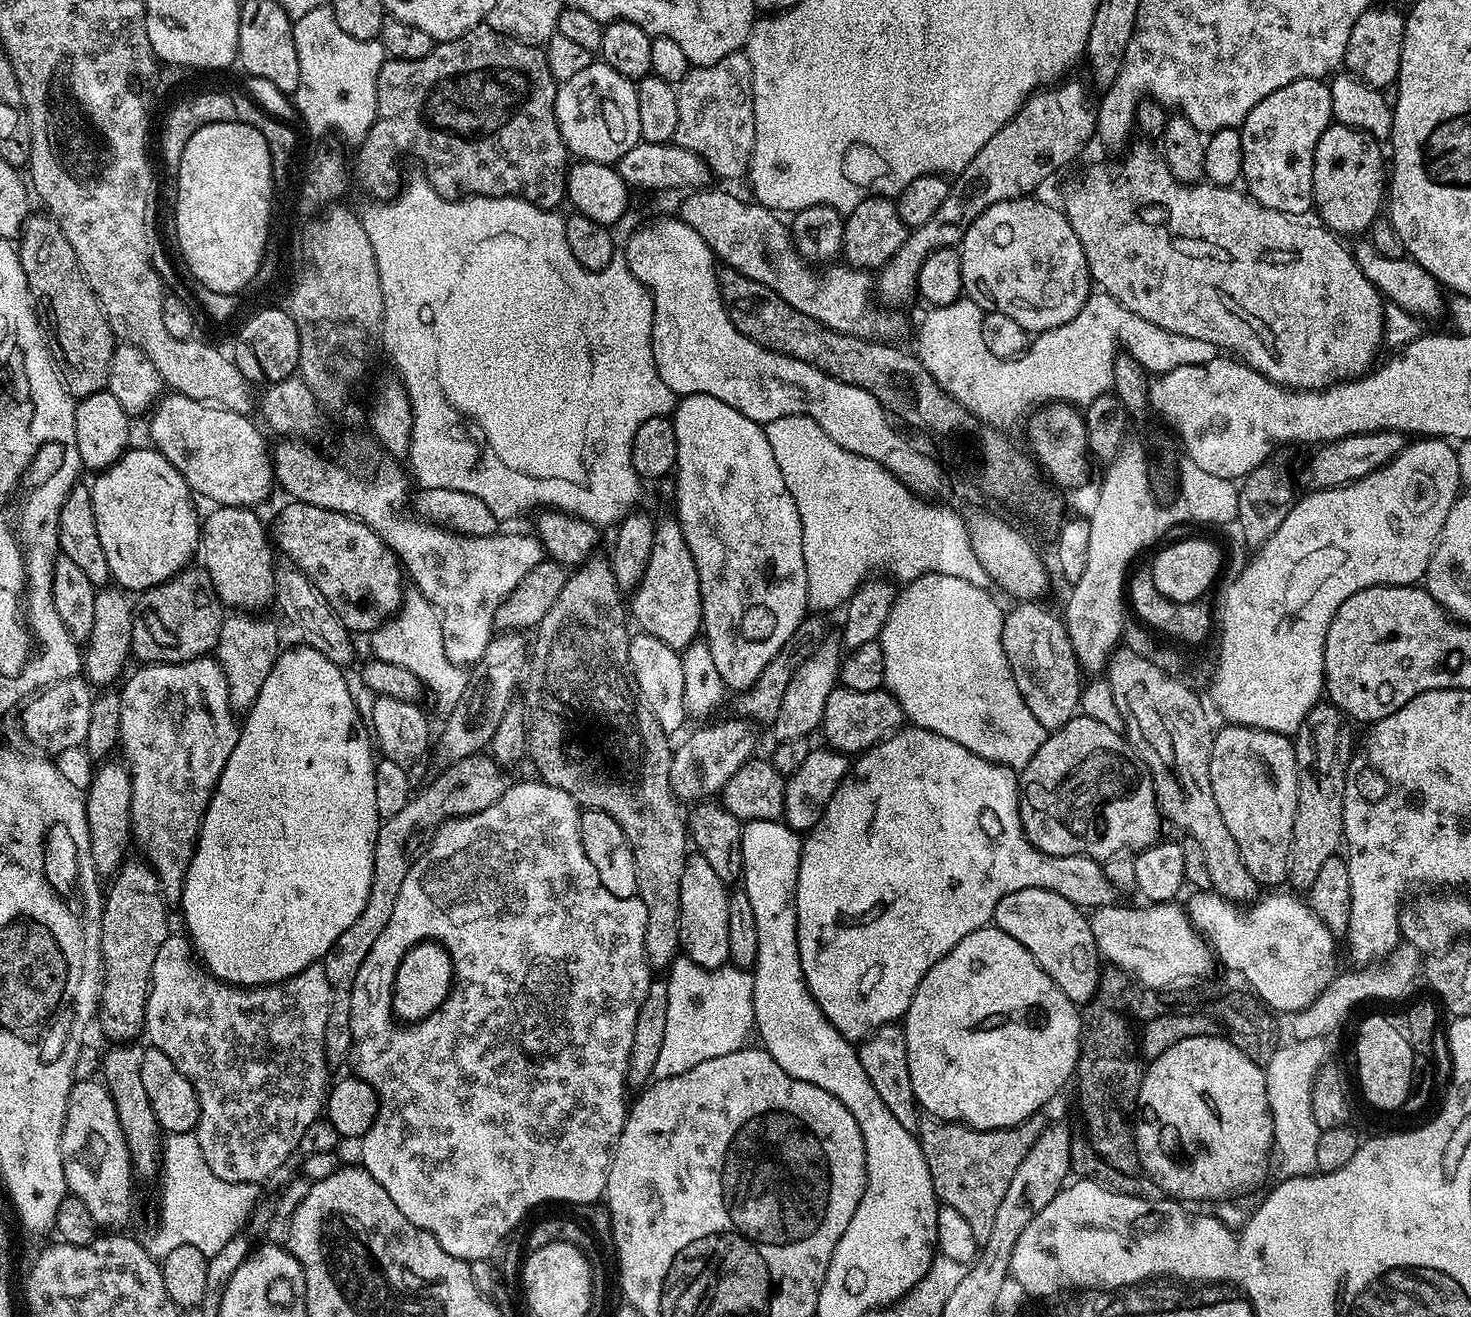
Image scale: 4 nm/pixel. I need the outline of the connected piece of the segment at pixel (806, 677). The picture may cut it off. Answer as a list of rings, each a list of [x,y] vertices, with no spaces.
[[[826,638],[813,648],[811,654],[798,666],[798,670],[790,678],[790,686],[786,686],[786,695],[782,698],[782,710],[778,710],[778,718],[770,725],[770,732],[776,735],[777,741],[794,738],[811,737],[811,732],[824,723],[826,698],[838,687],[840,678],[840,661],[842,644],[839,639]]]

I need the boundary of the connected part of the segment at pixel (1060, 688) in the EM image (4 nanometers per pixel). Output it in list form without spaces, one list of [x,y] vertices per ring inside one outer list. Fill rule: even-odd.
[[[1020,602],[1017,608],[1008,608],[1002,626],[1002,650],[1006,650],[1006,662],[1014,674],[1018,694],[1030,706],[1030,714],[1042,722],[1045,730],[1066,726],[1080,707],[1082,669],[1074,654],[1074,646],[1068,637],[1068,627],[1040,602]]]

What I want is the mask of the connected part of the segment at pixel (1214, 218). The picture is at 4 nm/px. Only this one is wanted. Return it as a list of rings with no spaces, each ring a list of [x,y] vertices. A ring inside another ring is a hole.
[[[1133,143],[1127,149],[1128,157],[1120,164],[1120,172],[1112,164],[1092,164],[1084,172],[1084,177],[1064,196],[1062,211],[1068,217],[1070,226],[1074,226],[1074,234],[1082,242],[1082,250],[1086,254],[1088,274],[1096,280],[1103,291],[1108,292],[1126,310],[1138,314],[1138,318],[1146,318],[1146,322],[1154,322],[1154,326],[1162,326],[1162,330],[1174,330],[1174,334],[1187,334],[1190,338],[1206,338],[1206,342],[1214,342],[1217,349],[1235,354],[1243,363],[1248,364],[1256,372],[1261,372],[1268,380],[1281,384],[1283,388],[1293,390],[1319,390],[1329,388],[1331,384],[1339,384],[1341,380],[1359,378],[1373,367],[1372,359],[1376,351],[1382,348],[1384,338],[1385,301],[1379,289],[1375,288],[1359,269],[1353,253],[1344,249],[1345,241],[1335,232],[1329,232],[1319,223],[1303,224],[1300,218],[1293,218],[1286,212],[1270,210],[1262,206],[1247,191],[1236,186],[1221,186],[1201,182],[1183,184],[1170,174],[1163,155],[1156,152],[1151,143]]]

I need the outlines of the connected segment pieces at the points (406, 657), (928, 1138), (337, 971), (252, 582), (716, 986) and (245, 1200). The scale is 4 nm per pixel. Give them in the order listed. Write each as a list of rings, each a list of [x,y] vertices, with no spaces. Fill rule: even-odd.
[[[405,591],[400,611],[379,630],[371,633],[370,640],[373,650],[376,651],[373,652],[375,659],[410,670],[427,691],[429,688],[438,699],[444,700],[445,709],[451,710],[458,698],[462,698],[462,690],[466,690],[468,685],[468,672],[463,667],[452,664],[450,658],[446,658],[446,650],[442,646],[440,614],[419,591]]]
[[[1038,1111],[1030,1119],[1012,1128],[986,1128],[986,1136],[982,1135],[982,1128],[969,1128],[959,1122],[937,1122],[932,1118],[921,1119],[918,1139],[922,1154],[926,1158],[926,1166],[930,1166],[930,1178],[934,1182],[936,1199],[943,1207],[958,1210],[958,1214],[966,1218],[970,1230],[974,1230],[977,1242],[990,1238],[998,1194],[1003,1194],[1014,1179],[1014,1164],[1012,1168],[994,1168],[986,1152],[1012,1150],[1012,1154],[1030,1154],[1030,1146],[1038,1142],[1038,1138],[1050,1123],[1049,1117],[1044,1115],[1043,1111]]]
[[[477,754],[462,758],[462,762],[454,762],[454,766],[441,768],[436,777],[417,791],[410,802],[397,816],[381,823],[378,838],[374,846],[374,878],[370,886],[370,894],[362,914],[350,926],[350,930],[342,930],[330,946],[323,958],[326,978],[330,978],[332,987],[332,1009],[330,1018],[326,1018],[326,1058],[329,1065],[336,1066],[349,1059],[352,1051],[352,1019],[350,1018],[350,1002],[354,990],[354,978],[358,978],[358,970],[362,970],[362,962],[366,962],[366,954],[370,954],[370,946],[378,942],[378,934],[386,930],[386,922],[390,922],[390,914],[394,914],[394,902],[398,902],[398,890],[402,890],[402,882],[410,870],[414,856],[408,853],[416,832],[434,834],[445,820],[455,820],[457,816],[473,816],[498,802],[502,793],[510,787],[510,780],[504,777],[505,769],[497,764],[488,754]]]
[[[216,506],[211,509],[213,512],[203,517],[202,535],[198,549],[199,559],[202,567],[210,574],[210,582],[214,582],[214,590],[221,604],[232,610],[239,610],[249,614],[259,613],[259,608],[271,605],[274,600],[274,578],[276,570],[274,559],[272,560],[273,545],[270,543],[269,533],[266,531],[266,524],[255,516],[252,508],[226,508]]]
[[[680,955],[672,963],[666,974],[668,988],[668,1010],[666,1011],[666,1032],[664,1042],[654,1065],[655,1079],[677,1077],[698,1066],[699,1062],[710,1058],[722,1057],[736,1052],[743,1047],[748,1036],[751,1037],[755,1020],[753,1018],[753,978],[747,969],[731,965],[722,968],[708,969],[698,966],[692,959]]]
[[[195,1131],[163,1137],[159,1176],[160,1229],[146,1240],[148,1252],[157,1258],[170,1254],[177,1246],[194,1246],[206,1257],[218,1254],[247,1225],[258,1203],[257,1185],[226,1182],[206,1166]]]

